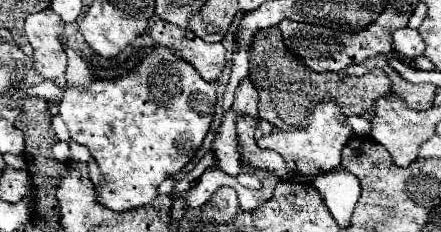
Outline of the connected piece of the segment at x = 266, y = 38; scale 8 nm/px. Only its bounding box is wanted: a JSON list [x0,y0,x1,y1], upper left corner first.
[249,27,391,131]

